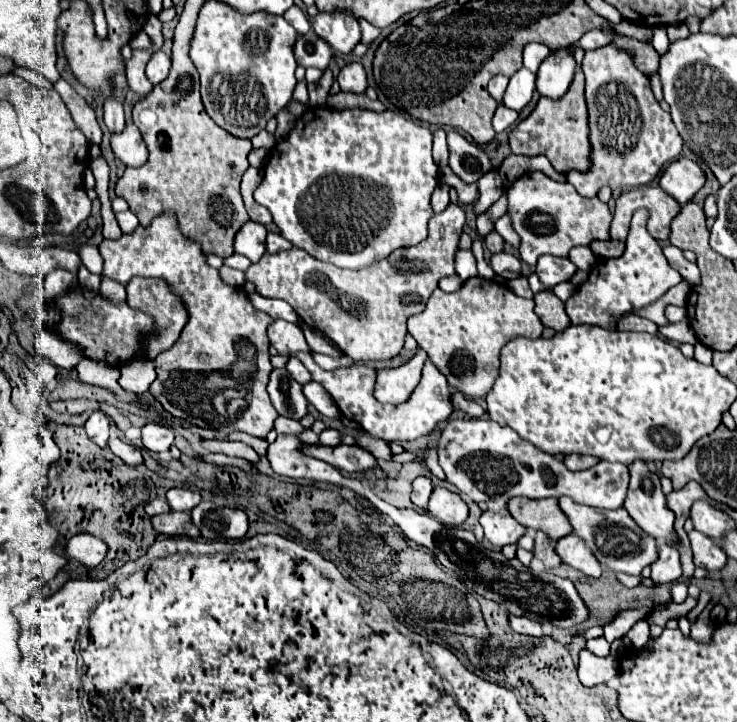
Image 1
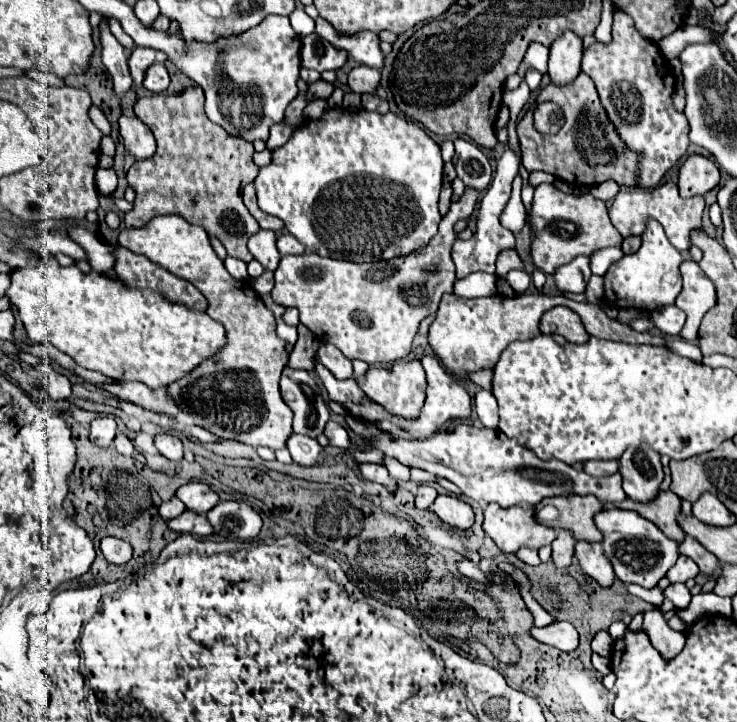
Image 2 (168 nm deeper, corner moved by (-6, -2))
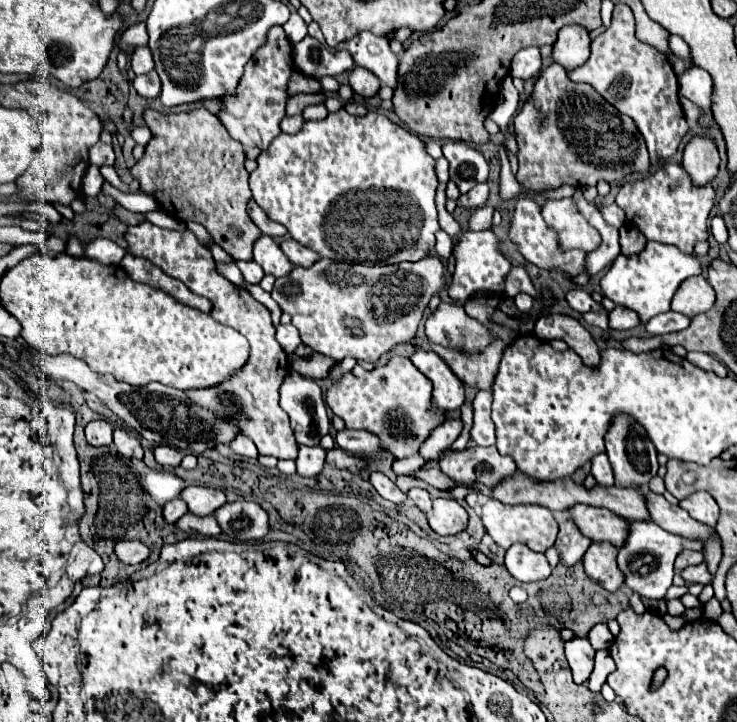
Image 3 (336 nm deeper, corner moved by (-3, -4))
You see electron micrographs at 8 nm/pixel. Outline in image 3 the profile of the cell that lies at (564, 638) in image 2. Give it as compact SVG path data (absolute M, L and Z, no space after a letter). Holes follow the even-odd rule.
M574 638L570 642L564 644L566 650L566 658L568 664L574 672L574 682L576 684L584 684L590 678L590 672L594 668L594 654L596 650L592 650L590 642L586 638Z

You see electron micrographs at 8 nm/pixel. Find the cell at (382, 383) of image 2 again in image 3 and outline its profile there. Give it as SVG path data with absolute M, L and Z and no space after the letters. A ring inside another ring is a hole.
M392 356L386 366L370 372L362 366L354 366L340 378L340 382L332 382L326 392L326 404L346 422L346 428L370 430L376 434L380 446L384 446L396 460L418 454L430 432L446 420L446 414L432 406L432 382L402 356Z

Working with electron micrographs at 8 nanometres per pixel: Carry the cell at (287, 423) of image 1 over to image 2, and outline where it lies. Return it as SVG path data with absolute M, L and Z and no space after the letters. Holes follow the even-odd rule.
M291 434L289 440L287 440L287 448L293 456L293 460L297 464L303 464L303 466L313 466L317 464L319 460L319 454L321 454L321 446L315 438L309 438L309 436L299 436L299 434Z

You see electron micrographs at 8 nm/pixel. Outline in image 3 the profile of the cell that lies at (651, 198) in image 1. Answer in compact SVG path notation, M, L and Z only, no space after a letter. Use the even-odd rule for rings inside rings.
M666 162L656 172L650 172L634 182L626 182L616 196L616 204L648 240L672 244L682 252L692 254L694 242L708 238L708 216L716 204L714 198L716 192L712 184L696 186L678 162Z

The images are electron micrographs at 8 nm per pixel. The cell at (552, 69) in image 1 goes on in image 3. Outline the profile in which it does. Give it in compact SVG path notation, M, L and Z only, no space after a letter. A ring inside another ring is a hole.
M564 26L554 44L554 62L572 70L590 58L590 36L582 26Z

